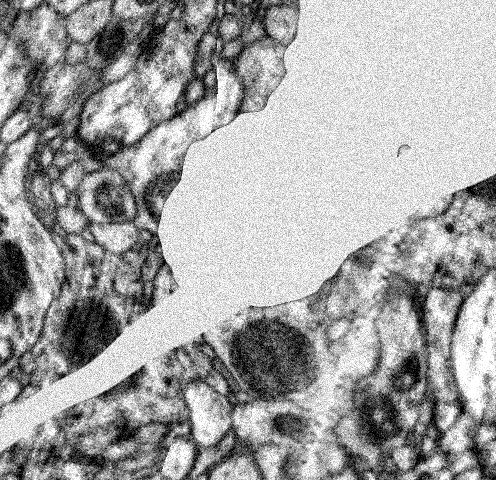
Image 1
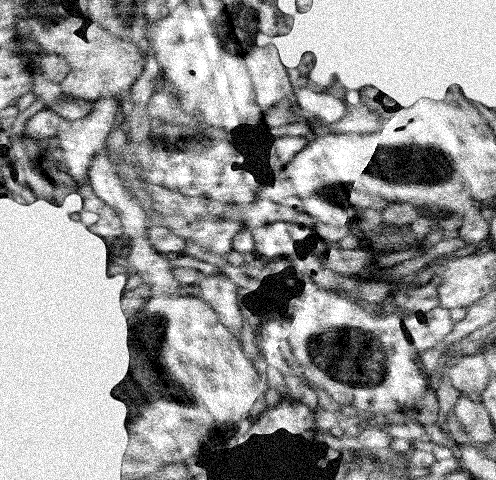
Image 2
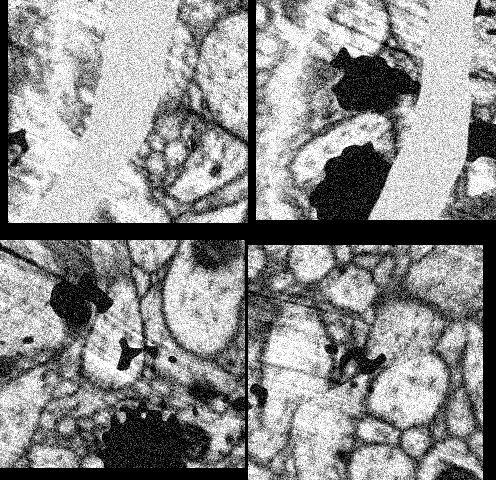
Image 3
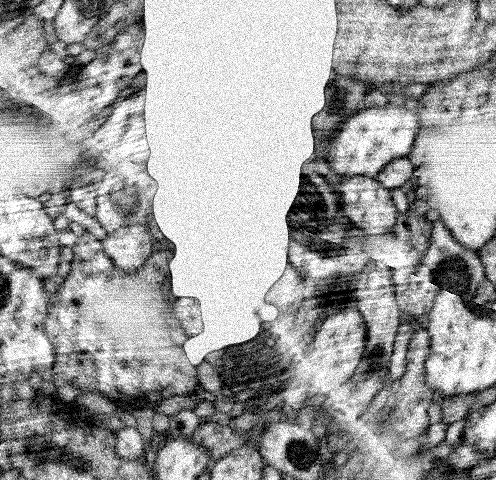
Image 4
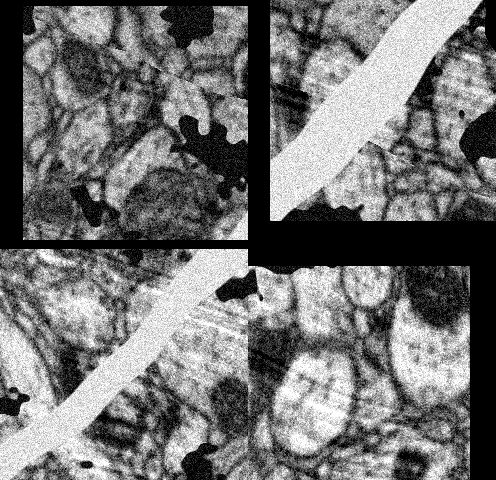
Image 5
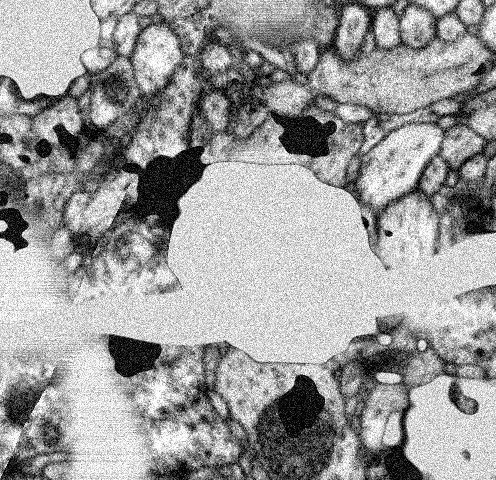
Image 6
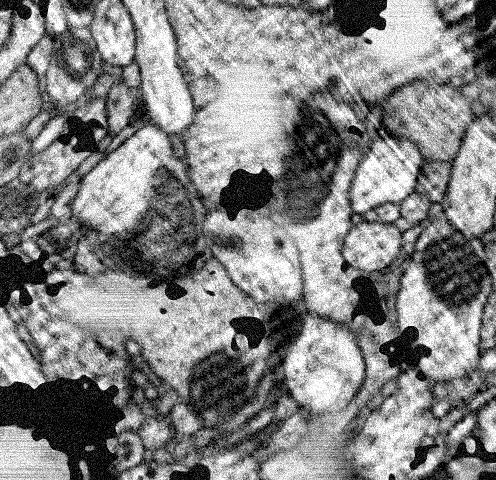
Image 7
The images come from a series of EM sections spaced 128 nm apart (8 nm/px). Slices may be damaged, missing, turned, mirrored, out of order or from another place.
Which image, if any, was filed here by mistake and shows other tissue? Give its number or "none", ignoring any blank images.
2

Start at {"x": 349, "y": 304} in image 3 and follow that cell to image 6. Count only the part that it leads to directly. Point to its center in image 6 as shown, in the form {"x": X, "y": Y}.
{"x": 417, "y": 27}

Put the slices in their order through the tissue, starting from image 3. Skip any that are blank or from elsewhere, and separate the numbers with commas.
3, 5, 7, 4, 6, 1

